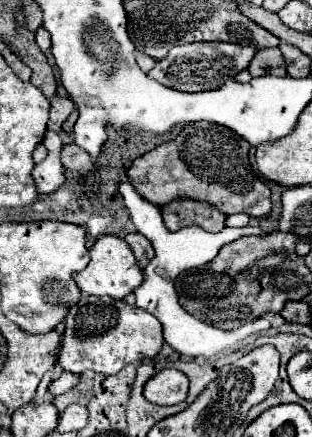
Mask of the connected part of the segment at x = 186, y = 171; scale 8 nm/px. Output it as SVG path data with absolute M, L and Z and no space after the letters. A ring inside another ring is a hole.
M197 122L189 124L175 140L135 158L127 176L131 186L155 206L189 198L207 202L223 214L243 212L253 218L267 218L271 214L271 190L251 170L247 158L249 148L251 146L233 130L213 122Z

